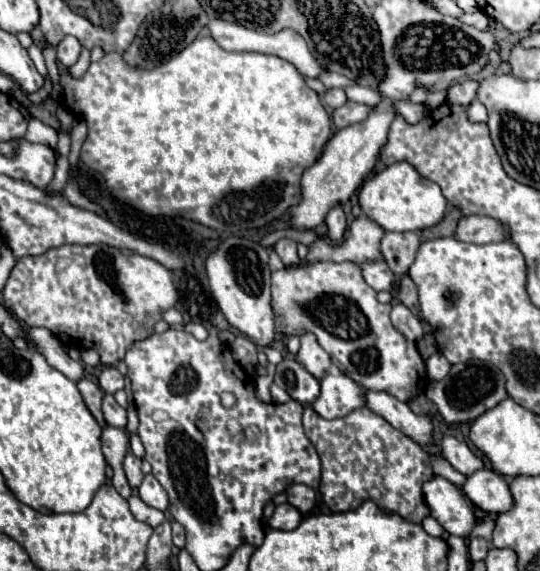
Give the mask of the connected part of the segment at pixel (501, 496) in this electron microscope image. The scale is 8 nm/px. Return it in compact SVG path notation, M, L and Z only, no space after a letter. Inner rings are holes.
M483 468L473 472L467 476L461 490L471 504L487 514L501 514L511 508L511 492L507 488L507 482L493 470Z

